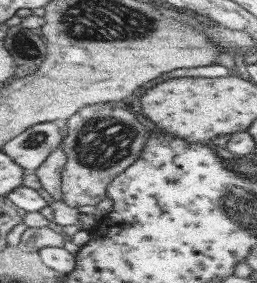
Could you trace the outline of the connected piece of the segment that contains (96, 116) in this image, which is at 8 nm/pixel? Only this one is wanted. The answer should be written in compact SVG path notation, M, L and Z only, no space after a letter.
M106 103L90 105L64 123L68 129L64 139L68 161L62 172L64 201L72 207L98 205L108 197L108 189L116 177L140 159L150 139L148 127L128 109L108 107Z

